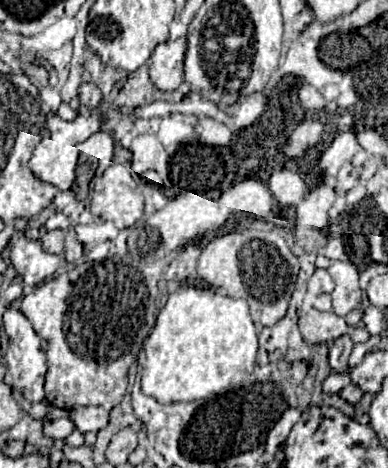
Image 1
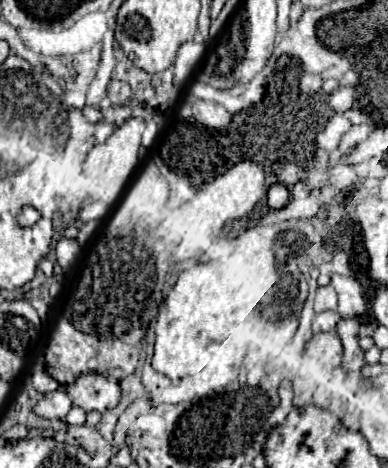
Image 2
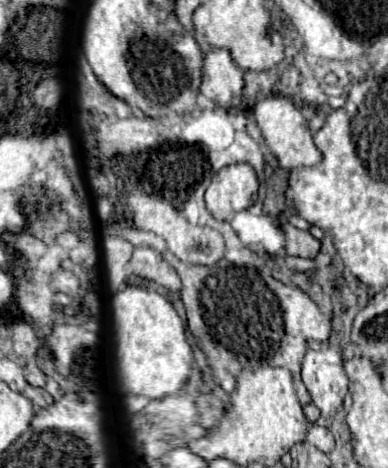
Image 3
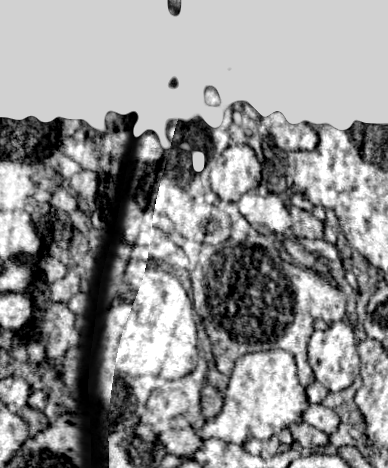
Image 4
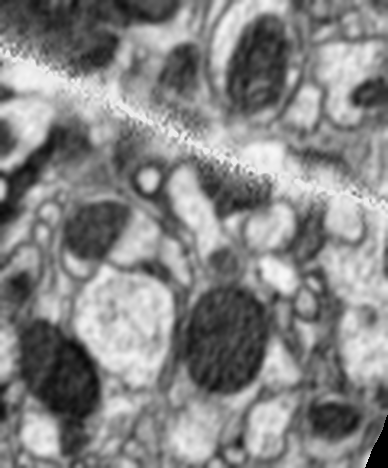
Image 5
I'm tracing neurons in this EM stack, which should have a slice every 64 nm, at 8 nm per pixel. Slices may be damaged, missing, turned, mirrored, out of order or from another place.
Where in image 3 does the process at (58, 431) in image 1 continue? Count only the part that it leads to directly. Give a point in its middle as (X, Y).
(323, 438)

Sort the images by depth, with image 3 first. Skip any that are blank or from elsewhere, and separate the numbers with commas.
3, 4, 5, 2, 1

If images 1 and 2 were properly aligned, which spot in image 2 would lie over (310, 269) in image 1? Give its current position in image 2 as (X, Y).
(314, 286)

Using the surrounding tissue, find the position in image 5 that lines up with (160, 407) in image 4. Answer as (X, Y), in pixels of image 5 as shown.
(108, 407)

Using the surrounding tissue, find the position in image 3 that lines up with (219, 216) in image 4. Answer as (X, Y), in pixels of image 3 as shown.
(212, 236)

